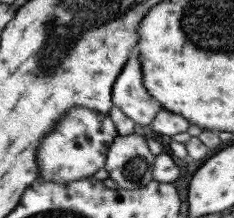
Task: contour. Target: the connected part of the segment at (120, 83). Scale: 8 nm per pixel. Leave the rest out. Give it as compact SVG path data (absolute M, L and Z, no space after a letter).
M137 51L131 54L112 89L112 102L139 125L151 125L161 105L147 93Z

